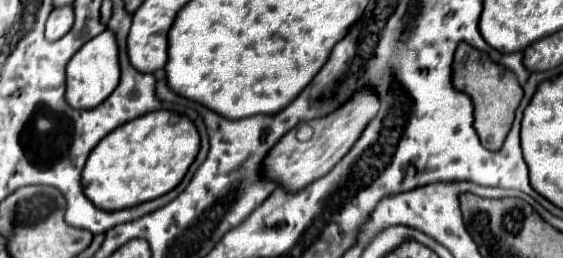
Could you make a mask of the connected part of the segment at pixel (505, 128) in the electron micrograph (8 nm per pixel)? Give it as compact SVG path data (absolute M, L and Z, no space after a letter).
M461 42L457 46L457 52L455 52L453 80L455 80L455 88L463 90L465 94L469 94L473 98L475 130L479 134L481 144L487 150L499 150L503 146L503 140L505 140L507 132L511 130L515 110L517 110L517 106L523 98L523 88L519 86L515 74L509 68L493 62L489 58L489 54L473 48L467 42Z

